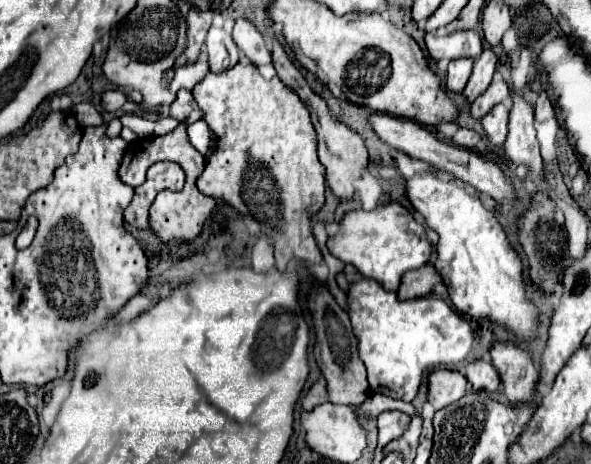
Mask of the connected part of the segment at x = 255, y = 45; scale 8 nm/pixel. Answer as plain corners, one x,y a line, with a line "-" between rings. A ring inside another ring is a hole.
238,19
234,25
234,43
244,53
244,57
256,65
268,65
272,63
272,55
266,47
264,37
258,33
258,29
248,19

